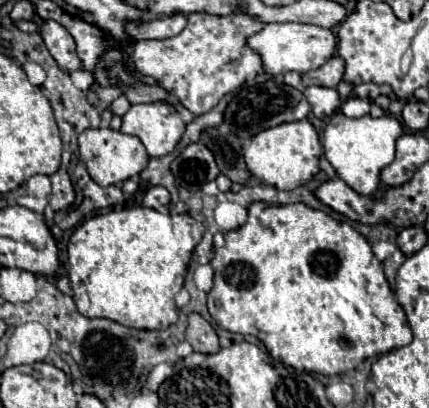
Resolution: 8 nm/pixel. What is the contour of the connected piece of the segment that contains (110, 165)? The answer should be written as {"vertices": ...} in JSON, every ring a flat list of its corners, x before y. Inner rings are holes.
{"vertices":[[112,128,84,130,78,136,78,144,80,144,80,158,84,160,84,164,88,168,88,174,100,186,112,186,112,184,124,182,124,180,140,174,144,170,144,166,148,166,148,160,150,160,150,156,144,150,144,144,140,142,140,138,116,132]]}

